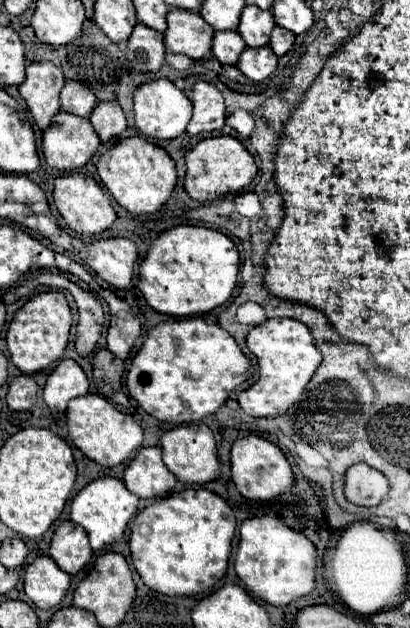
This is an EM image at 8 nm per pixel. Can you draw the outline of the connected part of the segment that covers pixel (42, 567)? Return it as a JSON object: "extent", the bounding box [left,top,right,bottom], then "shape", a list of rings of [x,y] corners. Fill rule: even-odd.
{"extent":[24,556,70,608],"shape":[[[38,556],[24,572],[24,592],[38,608],[54,608],[70,588],[70,574],[62,572],[50,556]]]}

